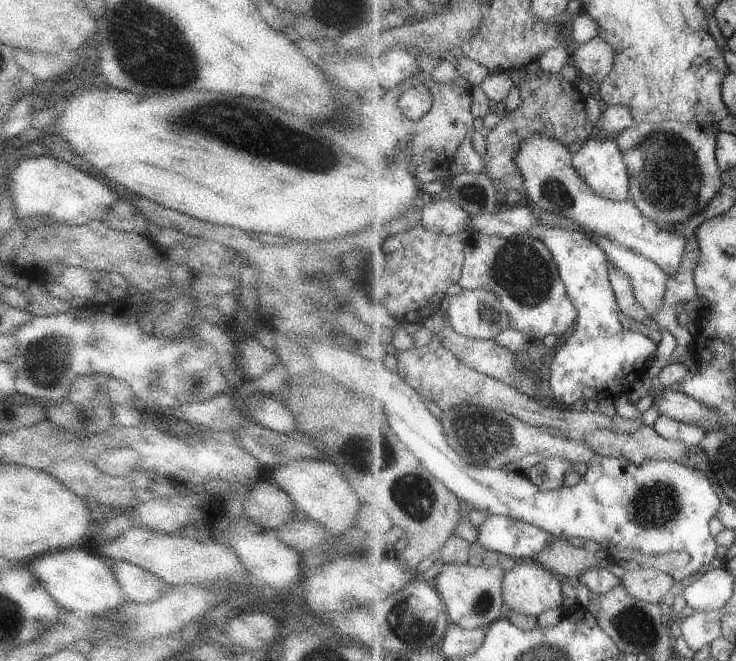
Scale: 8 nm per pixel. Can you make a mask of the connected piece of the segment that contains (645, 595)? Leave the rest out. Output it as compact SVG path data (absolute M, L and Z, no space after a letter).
M634 567L625 572L622 582L632 596L654 604L681 588L673 574L657 568Z

